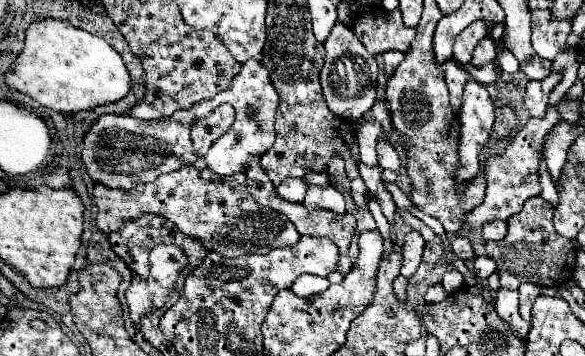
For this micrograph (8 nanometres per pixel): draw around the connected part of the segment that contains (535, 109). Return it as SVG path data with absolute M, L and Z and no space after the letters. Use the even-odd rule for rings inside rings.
M551 74L547 76L547 80L541 80L541 82L529 82L527 88L525 88L525 106L527 106L527 112L531 118L543 118L545 116L545 108L547 108L547 98L549 98L549 92L551 88L559 82L561 76L557 74Z

